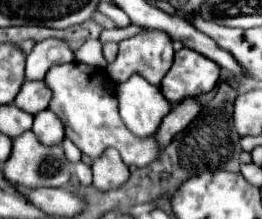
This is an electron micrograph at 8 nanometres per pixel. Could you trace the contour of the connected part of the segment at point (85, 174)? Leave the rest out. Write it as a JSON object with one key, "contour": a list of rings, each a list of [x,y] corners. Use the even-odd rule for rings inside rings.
{"contour":[[[81,161],[77,163],[77,167],[75,167],[75,175],[77,175],[81,187],[89,187],[89,185],[91,185],[91,167],[87,167],[85,163],[81,163]]]}

